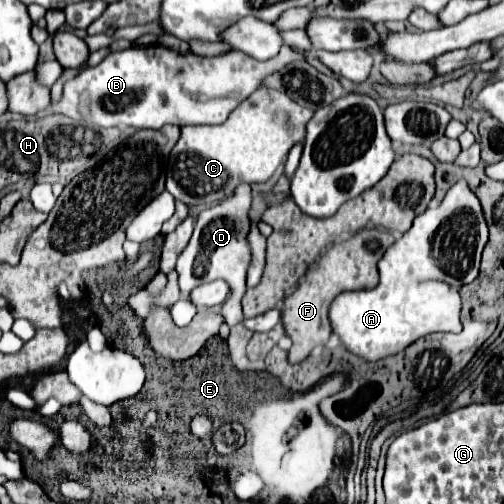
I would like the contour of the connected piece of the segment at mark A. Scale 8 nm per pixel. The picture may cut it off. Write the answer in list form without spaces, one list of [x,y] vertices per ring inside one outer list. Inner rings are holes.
[[[442,200],[438,208],[420,214],[412,228],[386,250],[378,262],[380,284],[376,288],[342,292],[332,300],[328,310],[332,332],[348,352],[368,362],[398,354],[432,332],[460,332],[462,300],[448,284],[470,284],[478,276],[484,246],[484,236],[444,236]],[[420,264],[426,264],[426,278],[420,276]]]

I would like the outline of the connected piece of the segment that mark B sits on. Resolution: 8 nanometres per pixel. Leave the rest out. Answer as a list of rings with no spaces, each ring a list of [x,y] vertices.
[[[150,44],[146,48],[126,48],[120,52],[110,52],[98,66],[88,66],[82,74],[74,80],[66,82],[64,96],[60,102],[52,104],[52,110],[58,114],[66,114],[74,120],[88,120],[102,128],[110,126],[132,126],[132,128],[162,128],[164,124],[222,124],[228,114],[256,88],[262,86],[262,80],[272,72],[292,64],[304,62],[304,54],[296,52],[292,46],[282,46],[274,58],[268,60],[254,60],[244,52],[230,50],[220,56],[198,56],[194,52],[174,52],[162,44]]]

